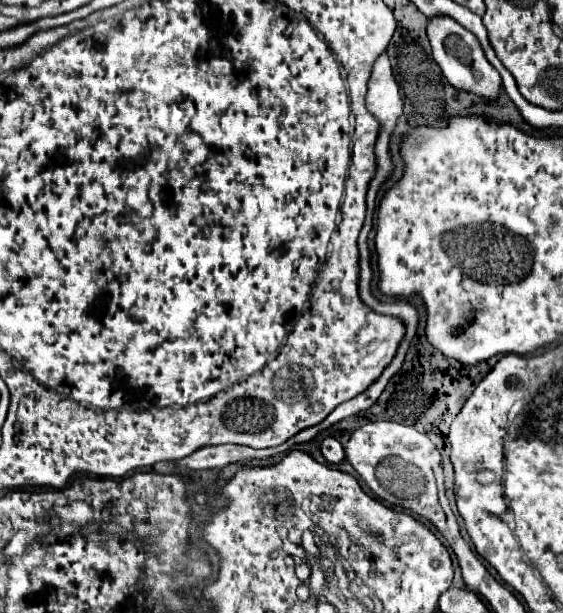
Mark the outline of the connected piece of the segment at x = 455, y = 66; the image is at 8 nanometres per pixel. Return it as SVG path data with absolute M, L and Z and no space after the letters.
M435 16L435 20L429 20L427 26L427 36L433 48L433 60L439 64L445 80L455 88L455 90L465 90L473 92L475 96L493 102L501 94L501 80L499 72L487 62L483 56L483 50L479 48L479 40L471 36L463 26L455 24L455 20L447 20L447 16Z

